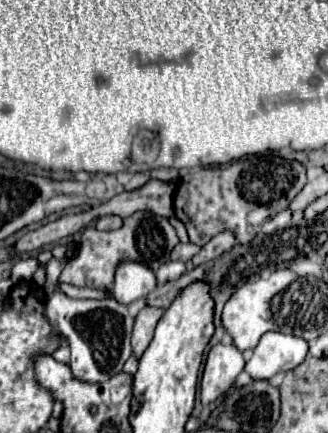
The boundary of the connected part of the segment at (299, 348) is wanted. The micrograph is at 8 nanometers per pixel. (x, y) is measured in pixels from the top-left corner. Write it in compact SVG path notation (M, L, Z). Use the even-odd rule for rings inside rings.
M266 332L246 362L252 380L270 380L274 374L290 372L304 362L308 352L306 340L280 332Z

